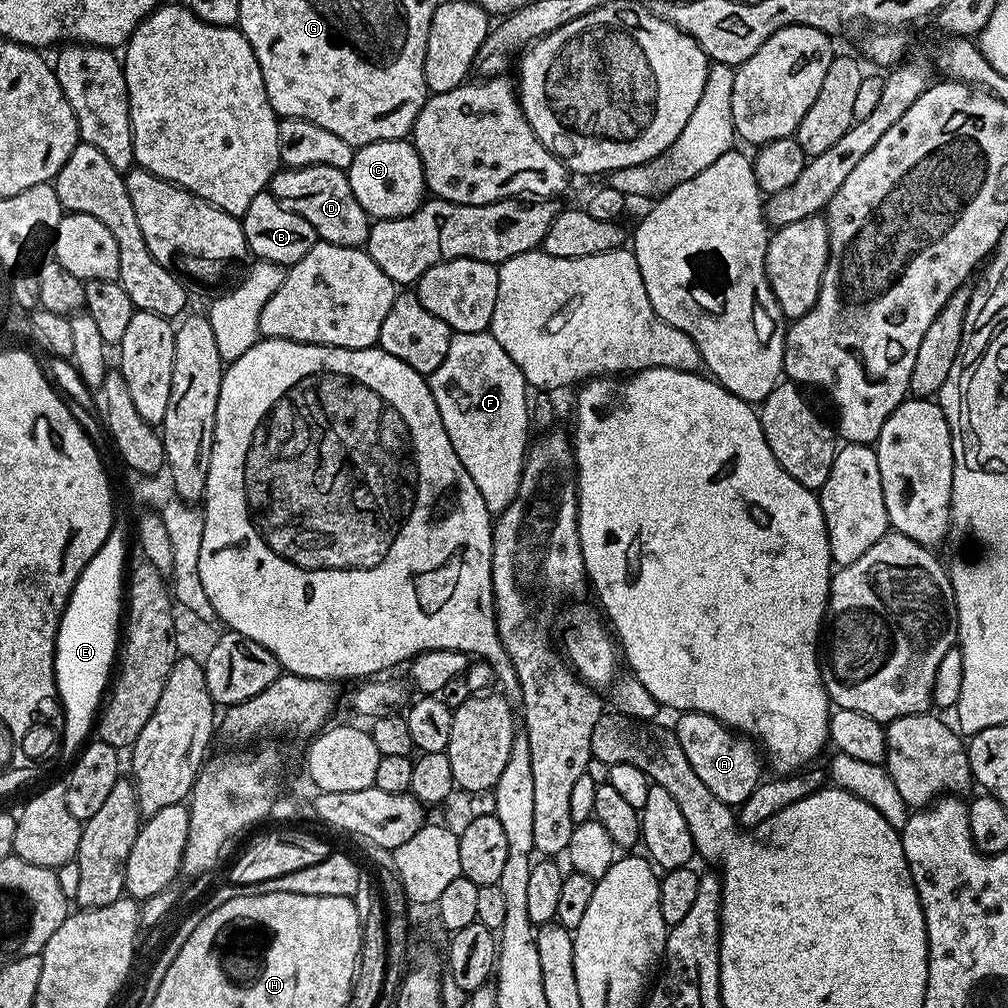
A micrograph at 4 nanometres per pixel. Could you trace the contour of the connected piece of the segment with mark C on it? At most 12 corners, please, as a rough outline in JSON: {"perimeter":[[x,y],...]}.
{"perimeter":[[411,139],[357,148],[350,190],[376,220],[426,199]]}

